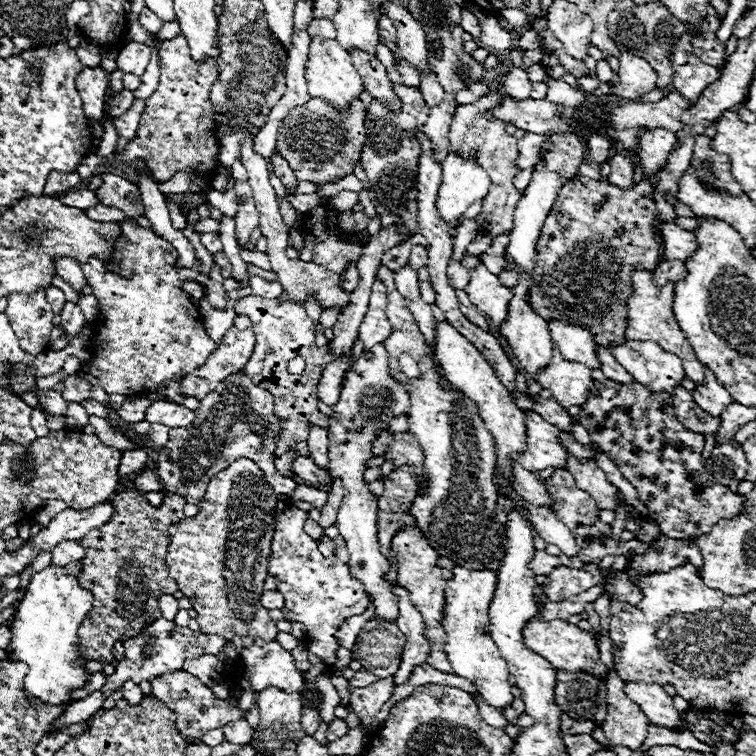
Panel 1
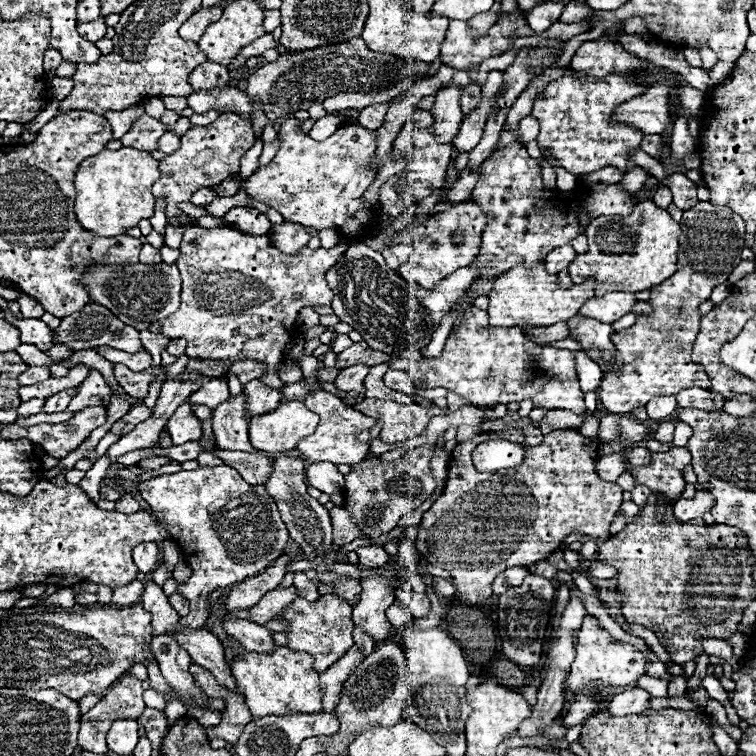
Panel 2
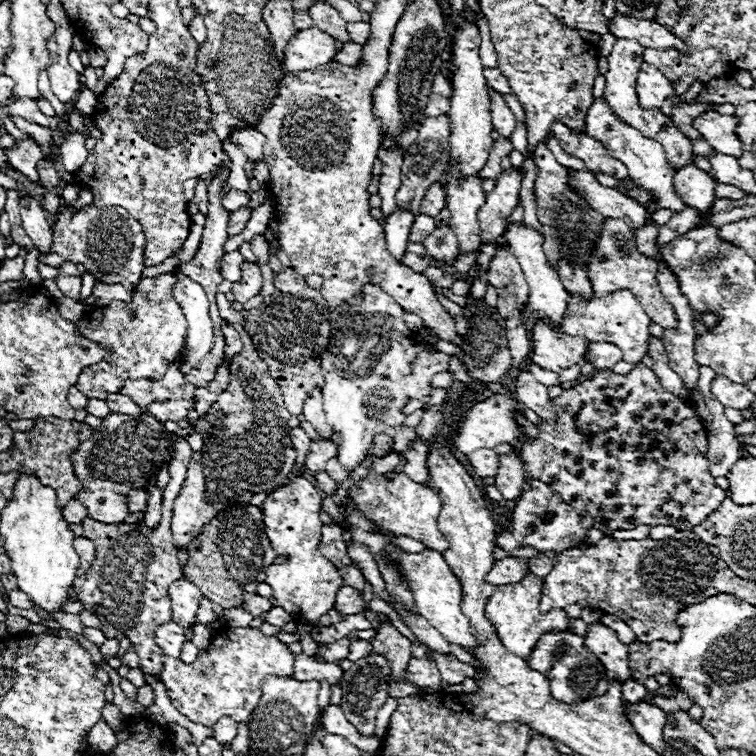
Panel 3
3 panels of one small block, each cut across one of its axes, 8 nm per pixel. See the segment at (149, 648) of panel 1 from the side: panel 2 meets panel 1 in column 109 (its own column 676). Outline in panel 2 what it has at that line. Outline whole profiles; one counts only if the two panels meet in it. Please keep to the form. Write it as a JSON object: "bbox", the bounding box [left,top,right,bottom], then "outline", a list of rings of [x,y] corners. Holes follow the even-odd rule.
{"bbox":[668,676,686,698],"outline":[[[674,676],[674,680],[670,682],[668,696],[674,698],[674,696],[684,696],[684,694],[686,694],[686,676]]]}

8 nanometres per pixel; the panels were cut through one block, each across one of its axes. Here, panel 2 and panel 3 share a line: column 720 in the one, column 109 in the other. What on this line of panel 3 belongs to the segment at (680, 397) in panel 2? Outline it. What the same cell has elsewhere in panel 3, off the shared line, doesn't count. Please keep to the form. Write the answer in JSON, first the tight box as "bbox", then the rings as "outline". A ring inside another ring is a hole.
{"bbox":[106,392,142,416],"outline":[[[120,392],[110,394],[106,402],[108,402],[110,410],[116,412],[116,414],[128,414],[128,416],[140,416],[142,414],[142,408],[132,398],[128,398],[128,396],[120,394]]]}

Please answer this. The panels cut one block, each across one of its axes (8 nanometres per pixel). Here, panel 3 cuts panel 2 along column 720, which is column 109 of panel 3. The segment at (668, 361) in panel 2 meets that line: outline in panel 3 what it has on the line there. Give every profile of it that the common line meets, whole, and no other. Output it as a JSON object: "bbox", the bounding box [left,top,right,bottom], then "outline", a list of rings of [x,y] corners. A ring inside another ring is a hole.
{"bbox":[38,204,144,292],"outline":[[[64,204],[56,222],[52,224],[52,250],[46,256],[38,256],[38,262],[58,268],[60,262],[72,260],[84,264],[88,272],[96,276],[98,282],[104,284],[122,284],[128,292],[140,280],[142,250],[144,250],[144,234],[142,226],[120,206],[84,206],[76,216],[70,214],[70,206]]]}

